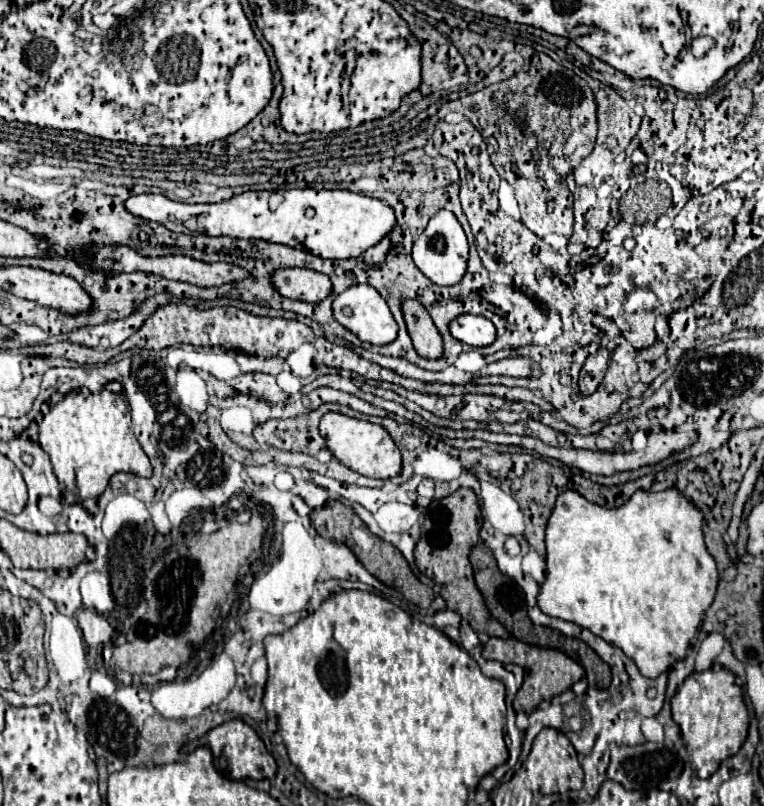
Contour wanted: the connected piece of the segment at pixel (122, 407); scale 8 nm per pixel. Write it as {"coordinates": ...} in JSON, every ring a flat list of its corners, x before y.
{"coordinates":[[82,391,66,395,60,403,56,403,48,415,44,415,40,423,40,447,50,455,54,475,58,477,58,483,66,490,76,493,80,499,88,497,100,497,102,491,106,489,110,477,118,471,124,473,134,473,140,477,150,477,152,475,152,465,140,447,136,435,130,429,130,407,128,403,110,393,110,391,100,391,100,393,90,393,84,395]]}

